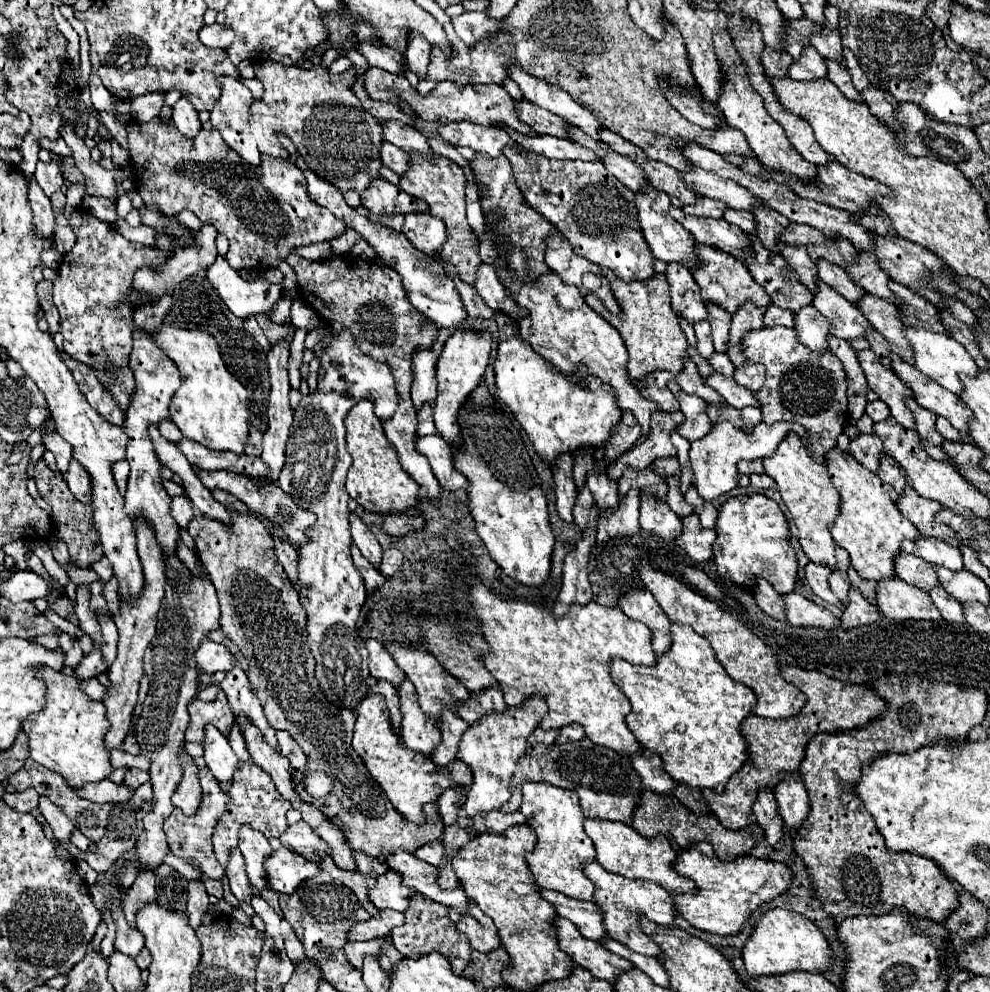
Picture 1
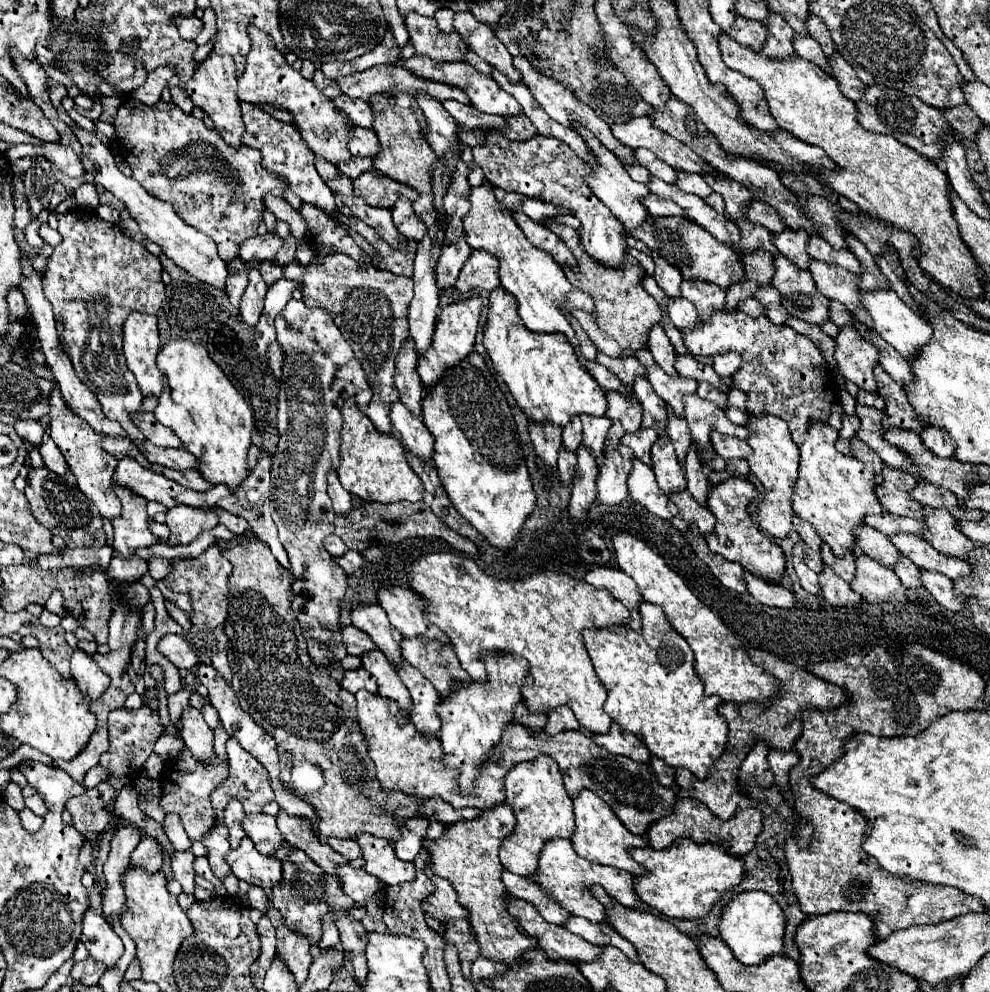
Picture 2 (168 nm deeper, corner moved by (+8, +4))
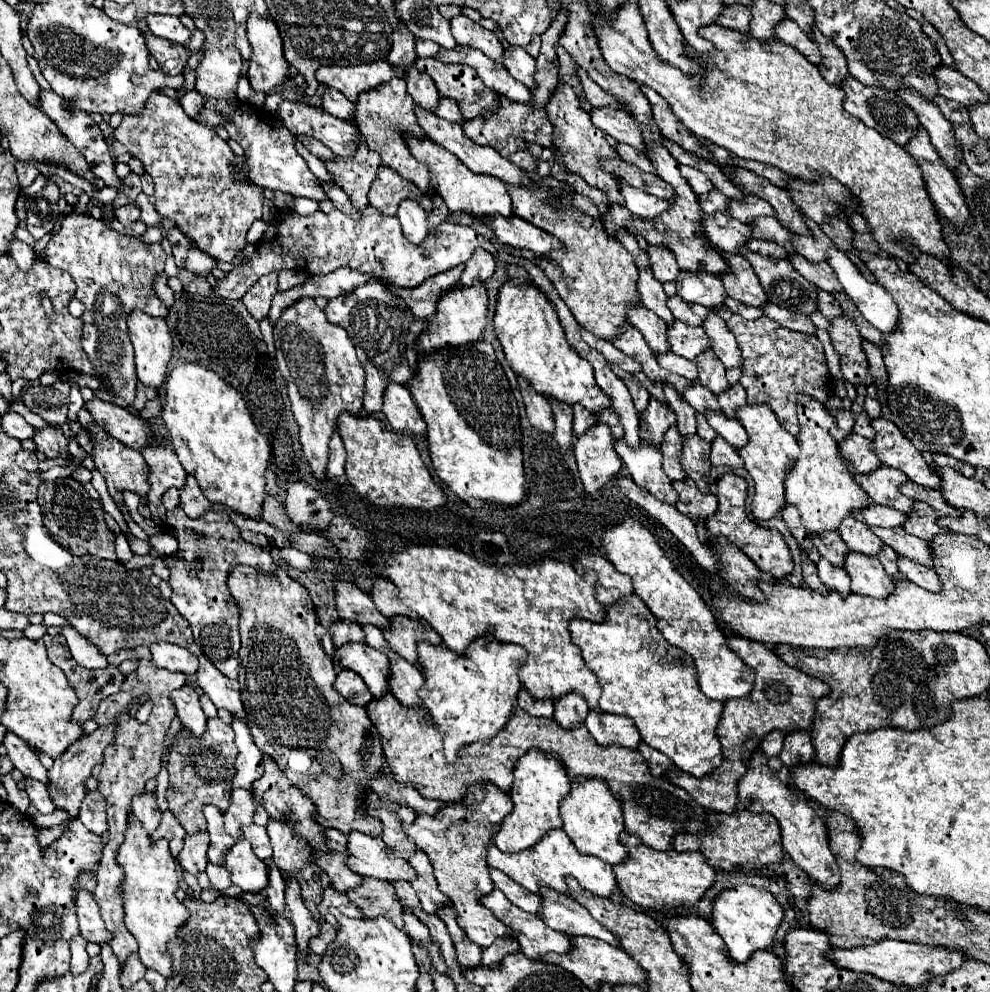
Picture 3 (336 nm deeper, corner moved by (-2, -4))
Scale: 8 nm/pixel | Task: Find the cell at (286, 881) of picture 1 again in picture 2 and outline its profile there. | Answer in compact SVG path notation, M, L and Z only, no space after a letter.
M243 837L239 847L225 855L225 861L229 863L233 875L249 885L271 889L277 881L281 881L281 863L273 857L261 855L253 843L249 843L249 837Z

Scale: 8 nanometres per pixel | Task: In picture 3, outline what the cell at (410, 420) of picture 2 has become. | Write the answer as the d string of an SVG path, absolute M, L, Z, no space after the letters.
M389 383L383 397L383 413L395 431L413 431L425 437L427 425L415 407L415 401L405 385Z

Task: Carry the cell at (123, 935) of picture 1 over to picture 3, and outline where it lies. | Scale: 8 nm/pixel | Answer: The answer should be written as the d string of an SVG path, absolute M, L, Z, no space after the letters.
M149 793L137 795L131 803L129 817L135 817L143 825L143 829L151 835L159 827L159 821L161 821L161 811L157 807L155 795L149 795Z

